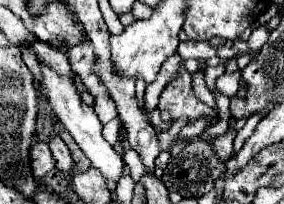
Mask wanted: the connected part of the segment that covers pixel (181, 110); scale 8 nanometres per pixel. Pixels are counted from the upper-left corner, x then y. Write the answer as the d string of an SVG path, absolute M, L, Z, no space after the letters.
M185 63L179 65L177 75L165 85L165 89L159 97L159 105L157 105L159 113L169 113L173 121L185 117L185 119L189 119L189 123L199 117L205 117L211 121L219 115L215 107L209 107L195 97L193 75L195 73L185 69Z

